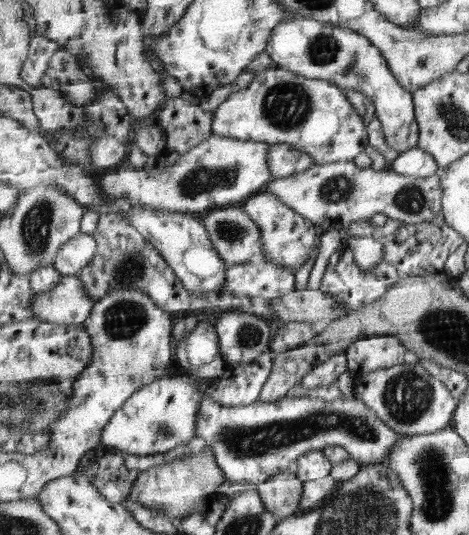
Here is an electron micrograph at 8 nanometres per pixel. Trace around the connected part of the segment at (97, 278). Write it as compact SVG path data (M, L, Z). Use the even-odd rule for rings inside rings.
M127 212L103 213L98 219L95 231L97 239L97 254L93 262L89 263L85 271L78 277L85 285L87 295L97 302L105 297L111 288L119 286L133 286L137 290L149 294L157 306L167 310L176 320L183 318L189 311L205 311L205 307L213 309L213 301L221 295L217 292L197 292L185 288L185 284L179 280L173 268L161 256L151 241L147 241L140 231L135 227Z

